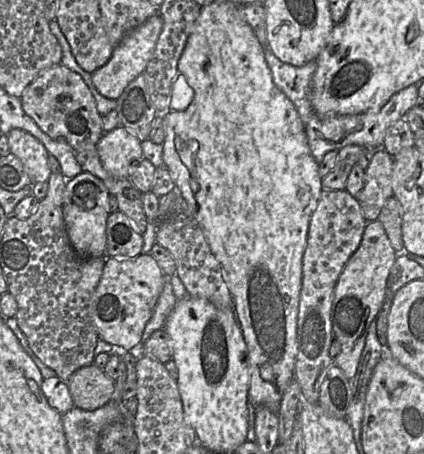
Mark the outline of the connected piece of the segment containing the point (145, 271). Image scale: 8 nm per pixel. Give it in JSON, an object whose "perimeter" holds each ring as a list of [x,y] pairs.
{"perimeter":[[[149,253],[133,257],[107,257],[101,279],[90,299],[90,315],[102,339],[127,351],[142,344],[145,325],[153,315],[166,276]]]}

